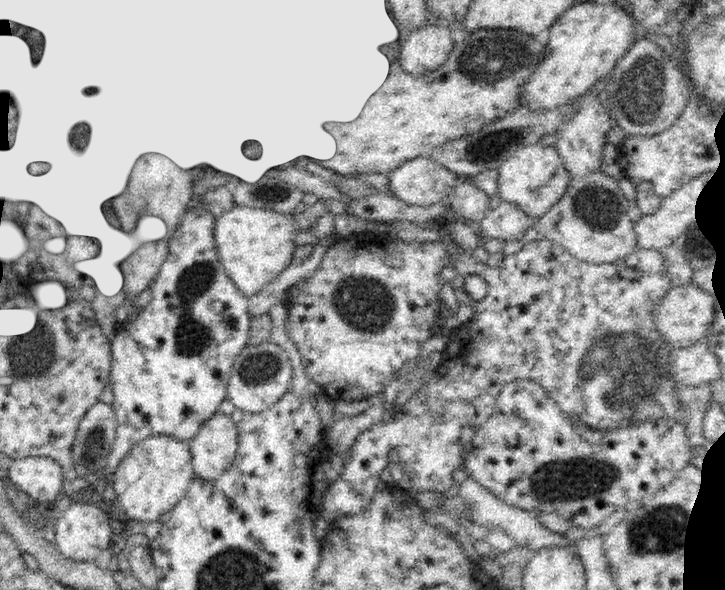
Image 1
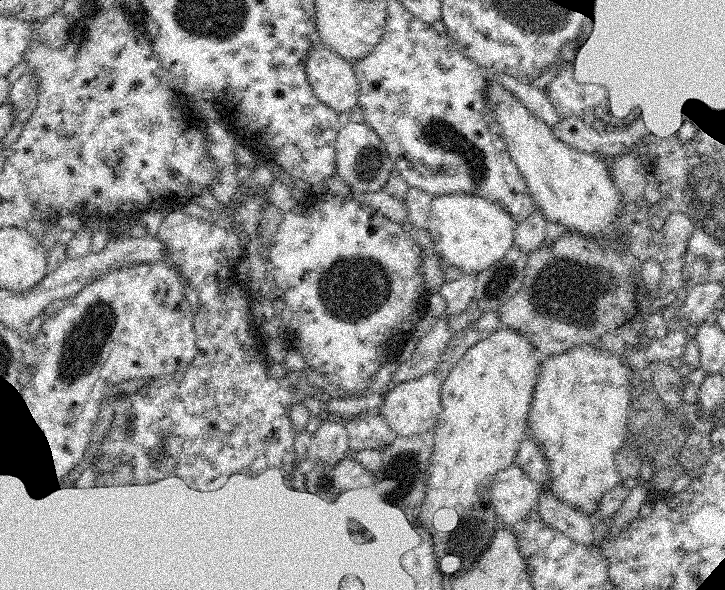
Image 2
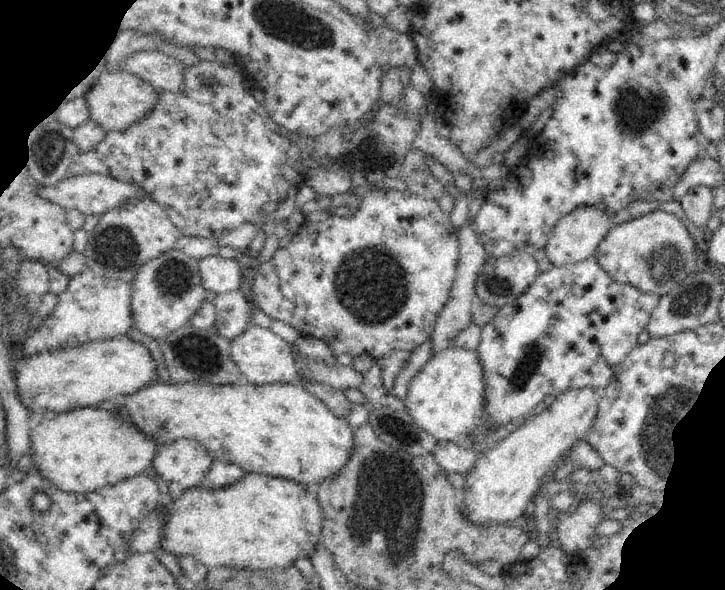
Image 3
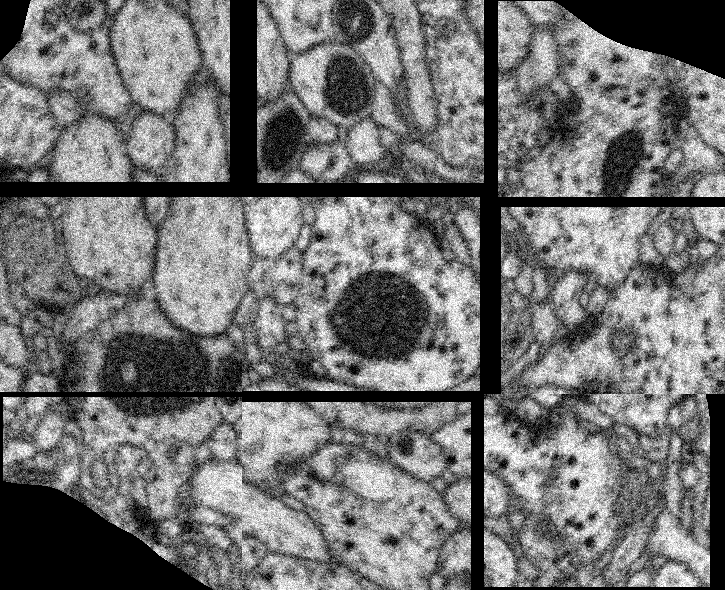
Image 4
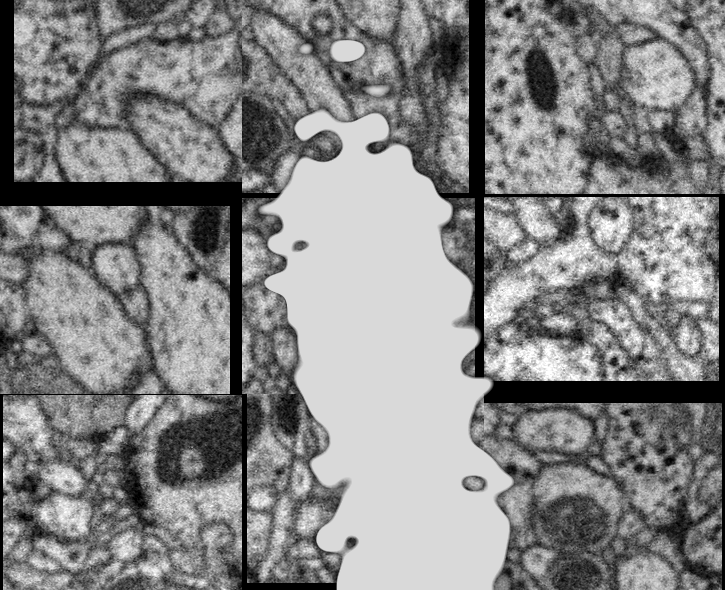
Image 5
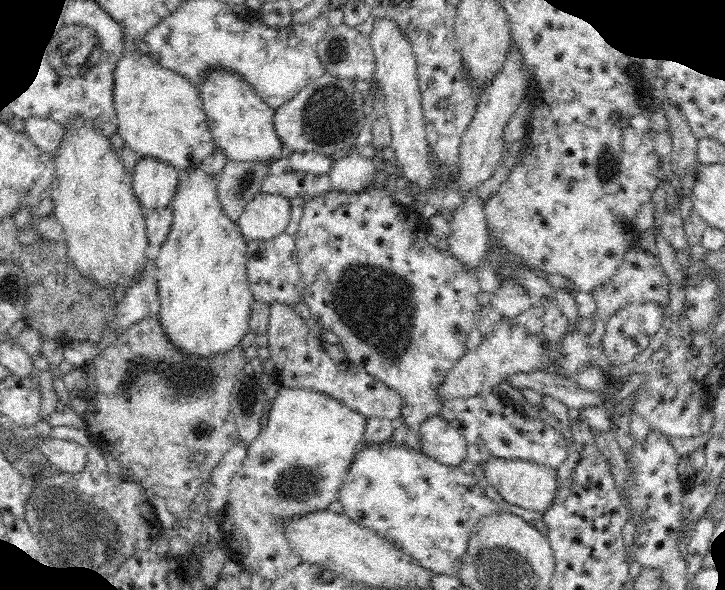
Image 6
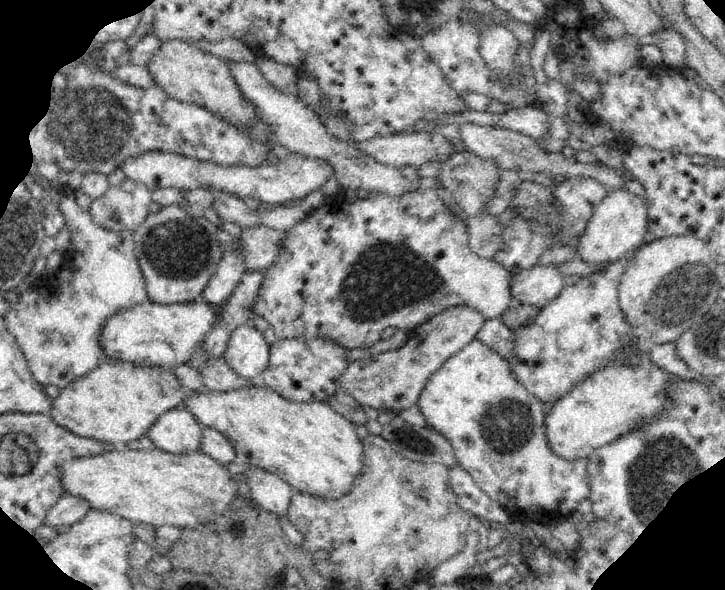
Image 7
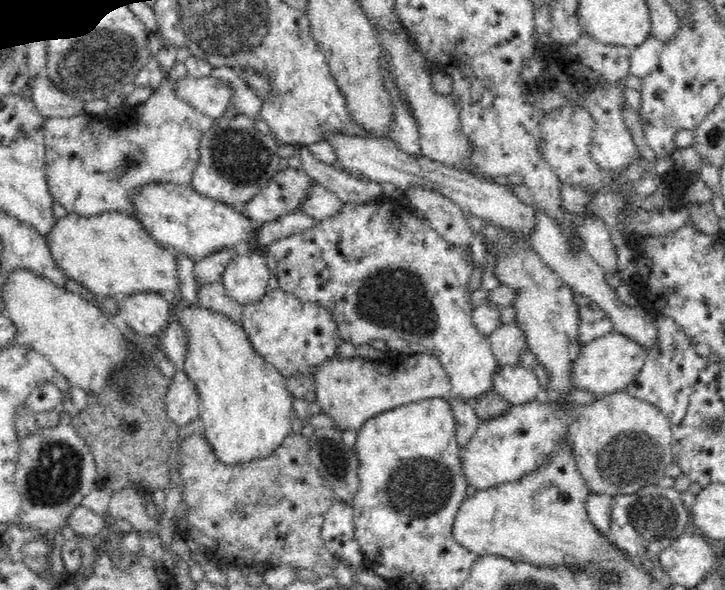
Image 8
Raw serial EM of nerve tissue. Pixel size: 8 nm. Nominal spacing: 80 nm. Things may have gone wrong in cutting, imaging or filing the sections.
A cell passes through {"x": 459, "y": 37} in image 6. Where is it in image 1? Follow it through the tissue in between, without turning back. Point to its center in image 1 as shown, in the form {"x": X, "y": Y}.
{"x": 685, "y": 315}

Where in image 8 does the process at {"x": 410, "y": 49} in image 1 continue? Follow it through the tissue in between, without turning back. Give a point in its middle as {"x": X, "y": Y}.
{"x": 147, "y": 314}

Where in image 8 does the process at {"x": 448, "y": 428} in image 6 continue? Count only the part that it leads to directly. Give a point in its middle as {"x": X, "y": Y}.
{"x": 518, "y": 385}

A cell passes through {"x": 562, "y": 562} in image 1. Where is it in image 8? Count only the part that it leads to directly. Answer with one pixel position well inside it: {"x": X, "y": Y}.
{"x": 612, "y": 10}

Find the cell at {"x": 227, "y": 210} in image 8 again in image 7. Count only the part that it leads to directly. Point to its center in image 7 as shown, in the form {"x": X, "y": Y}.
{"x": 152, "y": 333}

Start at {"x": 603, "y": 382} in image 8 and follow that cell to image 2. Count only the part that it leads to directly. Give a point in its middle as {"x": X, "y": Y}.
{"x": 334, "y": 82}

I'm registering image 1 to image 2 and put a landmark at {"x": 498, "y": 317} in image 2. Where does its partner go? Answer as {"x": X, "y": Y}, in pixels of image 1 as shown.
{"x": 295, "y": 176}

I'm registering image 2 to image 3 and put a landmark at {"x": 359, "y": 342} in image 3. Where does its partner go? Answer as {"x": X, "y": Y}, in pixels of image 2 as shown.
{"x": 409, "y": 304}

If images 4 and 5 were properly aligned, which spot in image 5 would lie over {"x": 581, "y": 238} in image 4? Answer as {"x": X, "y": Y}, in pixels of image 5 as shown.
{"x": 530, "y": 156}

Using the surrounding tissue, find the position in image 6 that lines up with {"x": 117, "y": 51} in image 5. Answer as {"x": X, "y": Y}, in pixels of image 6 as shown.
{"x": 206, "y": 2}

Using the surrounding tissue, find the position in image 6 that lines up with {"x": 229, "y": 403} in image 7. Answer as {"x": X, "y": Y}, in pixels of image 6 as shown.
{"x": 210, "y": 221}

